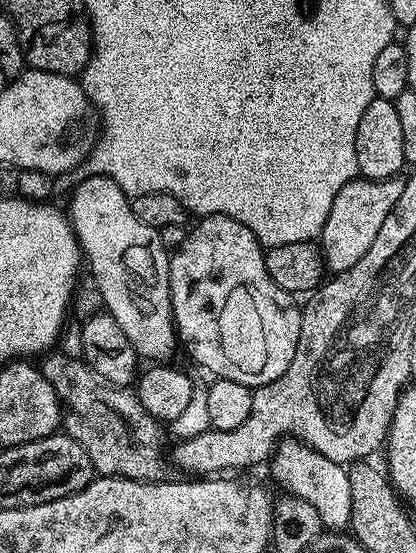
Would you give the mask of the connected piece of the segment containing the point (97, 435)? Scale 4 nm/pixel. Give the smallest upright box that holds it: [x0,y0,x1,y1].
[41,350,167,480]

